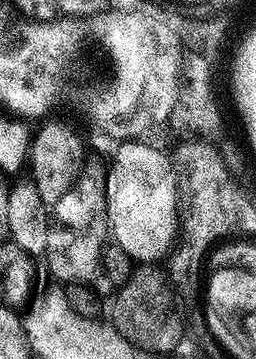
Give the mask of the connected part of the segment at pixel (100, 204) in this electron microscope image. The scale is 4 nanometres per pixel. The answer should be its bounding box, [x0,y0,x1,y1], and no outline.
[42,174,106,288]

